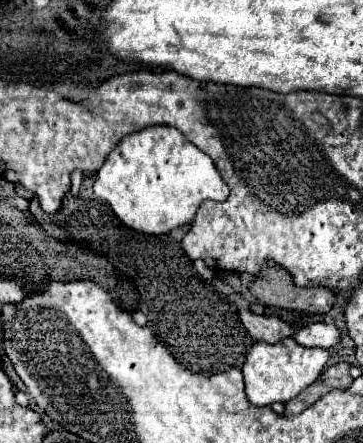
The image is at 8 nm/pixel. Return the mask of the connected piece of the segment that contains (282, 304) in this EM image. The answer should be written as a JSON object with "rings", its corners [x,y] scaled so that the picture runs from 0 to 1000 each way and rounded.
{"rings":[[[747,594],[691,639],[691,661],[730,688],[769,698],[813,698],[840,707],[901,707],[923,679],[923,661],[901,648],[824,648],[802,621]]]}

